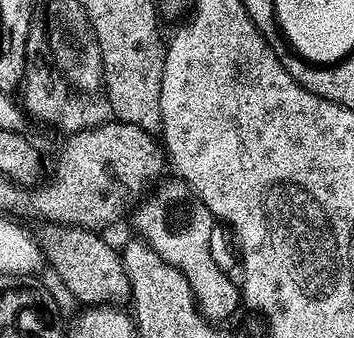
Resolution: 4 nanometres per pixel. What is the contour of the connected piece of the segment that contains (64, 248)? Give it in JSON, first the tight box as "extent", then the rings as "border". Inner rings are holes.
{"extent":[40,222,127,306],"border":[[[57,222],[43,223],[40,243],[49,267],[68,286],[75,301],[92,306],[106,302],[109,296],[123,295],[127,287],[126,271],[119,249],[113,248],[97,231]]]}

